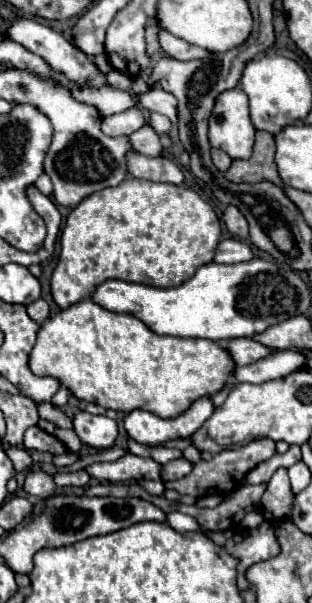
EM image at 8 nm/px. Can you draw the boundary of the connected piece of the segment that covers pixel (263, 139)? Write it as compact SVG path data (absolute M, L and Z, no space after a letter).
M258 131L252 157L246 161L234 161L232 167L226 171L226 179L234 183L270 181L274 185L282 185L274 163L274 151L274 135L268 131Z

